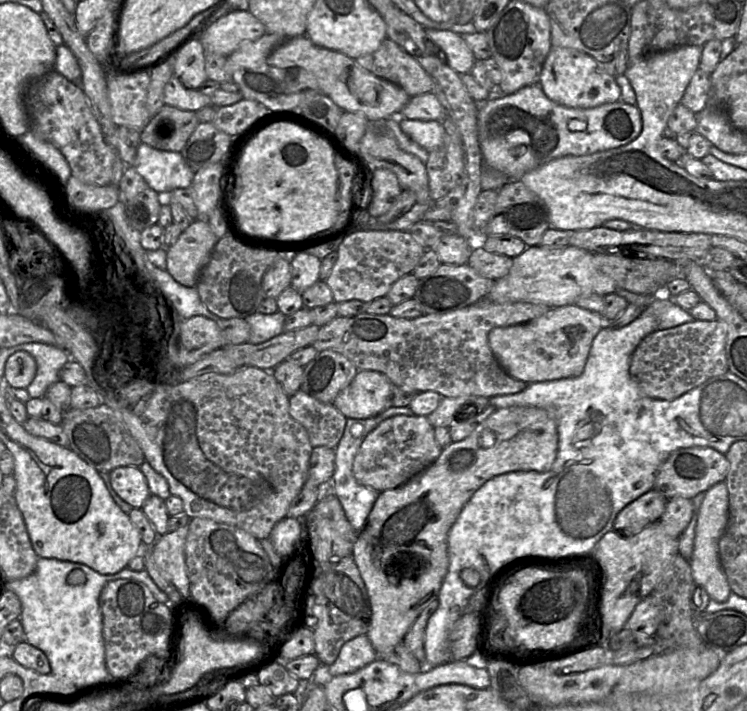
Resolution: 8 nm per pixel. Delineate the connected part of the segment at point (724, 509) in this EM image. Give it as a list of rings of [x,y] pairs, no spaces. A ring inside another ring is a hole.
[[[721,481],[706,491],[701,503],[697,518],[694,548],[690,559],[695,584],[704,588],[709,598],[716,602],[725,602],[731,594],[718,554],[718,543],[727,528],[728,522],[728,489],[725,481]]]

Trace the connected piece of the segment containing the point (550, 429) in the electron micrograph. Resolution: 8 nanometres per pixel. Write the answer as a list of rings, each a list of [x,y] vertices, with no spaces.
[[[536,407],[496,409],[465,439],[443,448],[437,460],[404,484],[379,493],[351,556],[367,589],[372,616],[366,636],[379,655],[402,642],[409,628],[431,599],[437,598],[447,574],[447,537],[464,505],[489,479],[513,471],[548,471],[557,454],[557,424],[546,410]]]

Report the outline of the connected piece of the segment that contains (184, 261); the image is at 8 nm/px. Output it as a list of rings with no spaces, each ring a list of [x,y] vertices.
[[[206,219],[194,220],[182,231],[176,242],[167,248],[166,270],[178,283],[187,287],[196,287],[200,272],[207,264],[217,241],[218,238]]]

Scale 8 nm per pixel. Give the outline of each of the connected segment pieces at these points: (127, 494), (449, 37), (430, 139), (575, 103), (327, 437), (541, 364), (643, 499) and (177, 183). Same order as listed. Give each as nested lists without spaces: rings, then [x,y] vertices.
[[[118,467],[109,476],[113,490],[133,508],[141,509],[151,495],[147,480],[139,467]]]
[[[427,29],[427,36],[440,50],[445,62],[458,74],[471,71],[476,58],[462,35],[450,30]]]
[[[399,118],[399,125],[412,141],[427,151],[439,147],[443,142],[445,129],[441,121]]]
[[[552,48],[543,65],[539,85],[546,96],[566,107],[593,108],[620,100],[616,78],[604,72],[590,55],[572,48]]]
[[[301,389],[289,397],[289,413],[305,428],[313,448],[326,446],[335,449],[343,436],[347,418],[332,404],[323,403]]]
[[[570,304],[550,308],[548,312],[528,323],[495,327],[488,333],[488,344],[501,368],[515,379],[530,384],[570,378],[582,373],[592,341],[605,324],[602,315]]]
[[[652,488],[625,506],[616,516],[613,524],[619,532],[628,527],[646,527],[659,521],[668,500],[658,490]]]
[[[141,143],[132,166],[145,179],[147,185],[167,196],[177,188],[189,188],[195,172],[181,152],[163,151]]]

